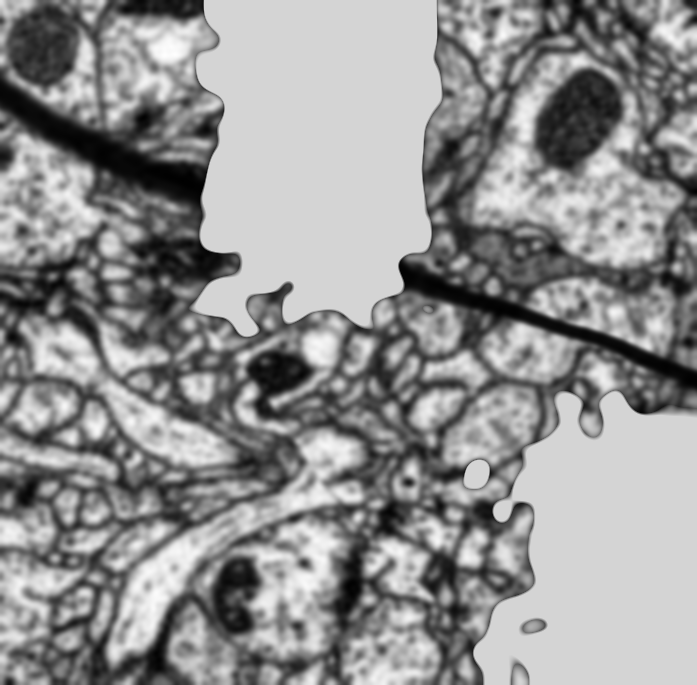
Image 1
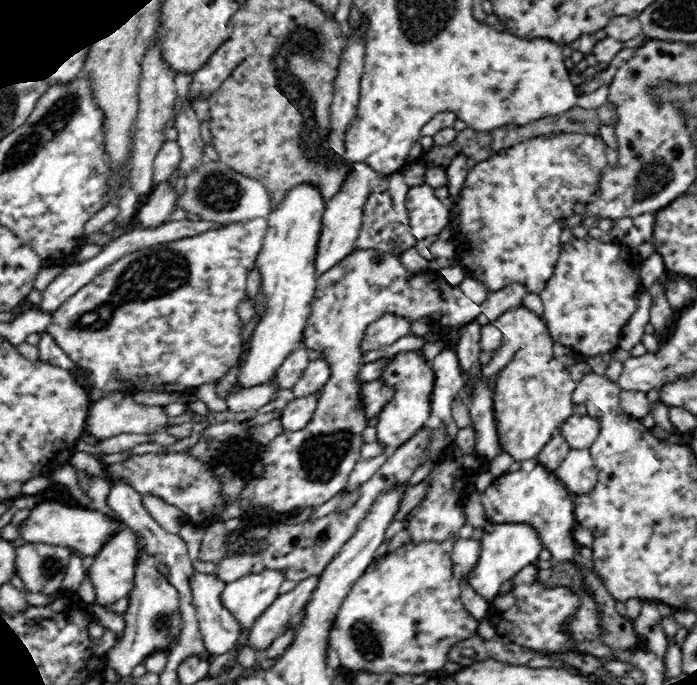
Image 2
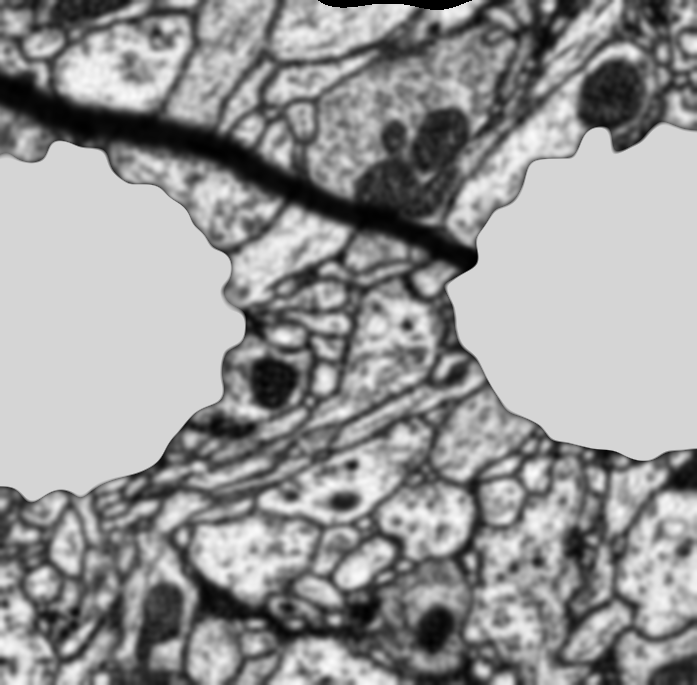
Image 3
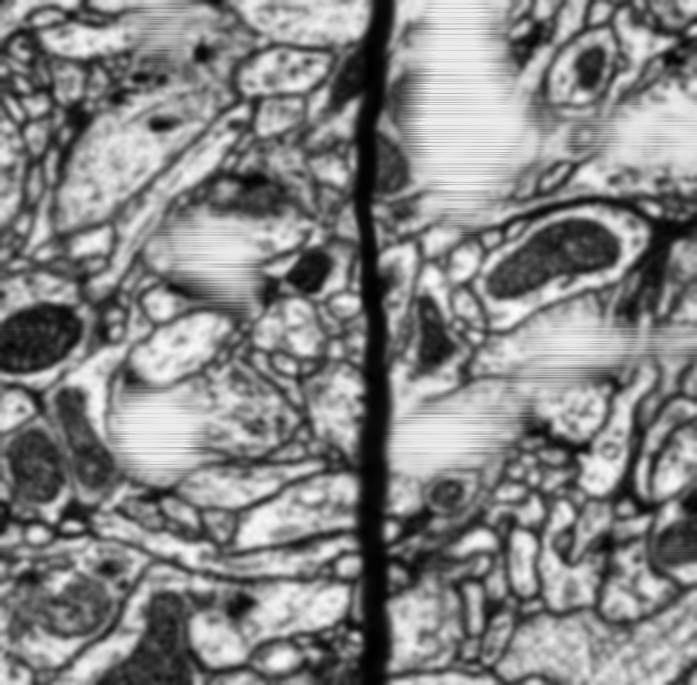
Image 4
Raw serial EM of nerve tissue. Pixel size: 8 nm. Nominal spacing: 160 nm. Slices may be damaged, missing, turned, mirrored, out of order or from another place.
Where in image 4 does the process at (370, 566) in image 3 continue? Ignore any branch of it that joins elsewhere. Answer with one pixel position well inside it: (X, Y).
(248, 614)

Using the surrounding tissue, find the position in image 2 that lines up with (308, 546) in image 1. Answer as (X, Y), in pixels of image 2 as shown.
(419, 559)

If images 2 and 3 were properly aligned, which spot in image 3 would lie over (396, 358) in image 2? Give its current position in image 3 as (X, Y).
(402, 327)

